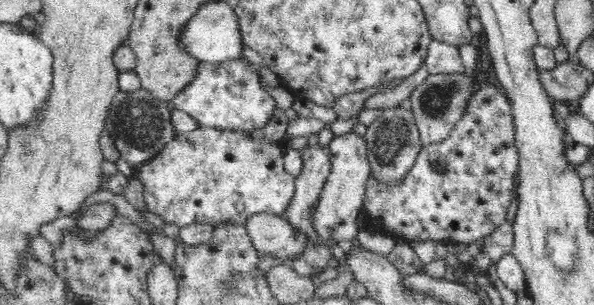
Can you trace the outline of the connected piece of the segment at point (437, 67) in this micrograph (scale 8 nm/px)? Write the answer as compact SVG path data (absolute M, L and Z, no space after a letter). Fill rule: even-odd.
M432 38L425 58L431 76L466 76L466 68L460 59L458 46Z

